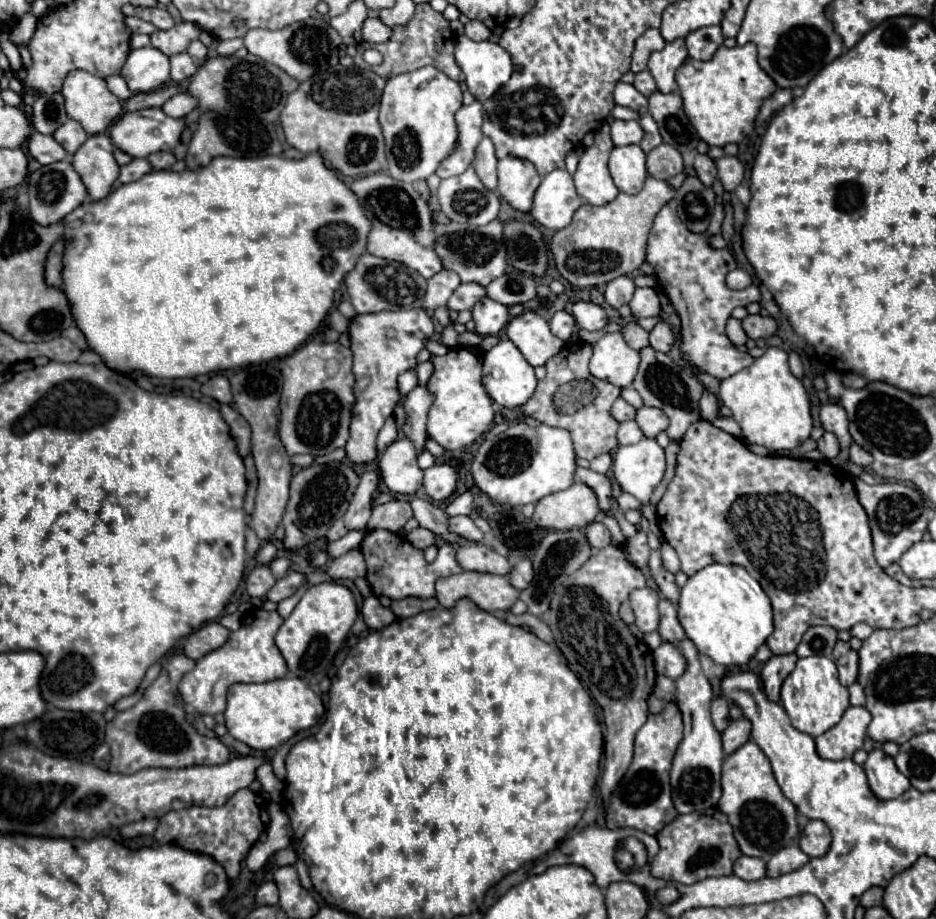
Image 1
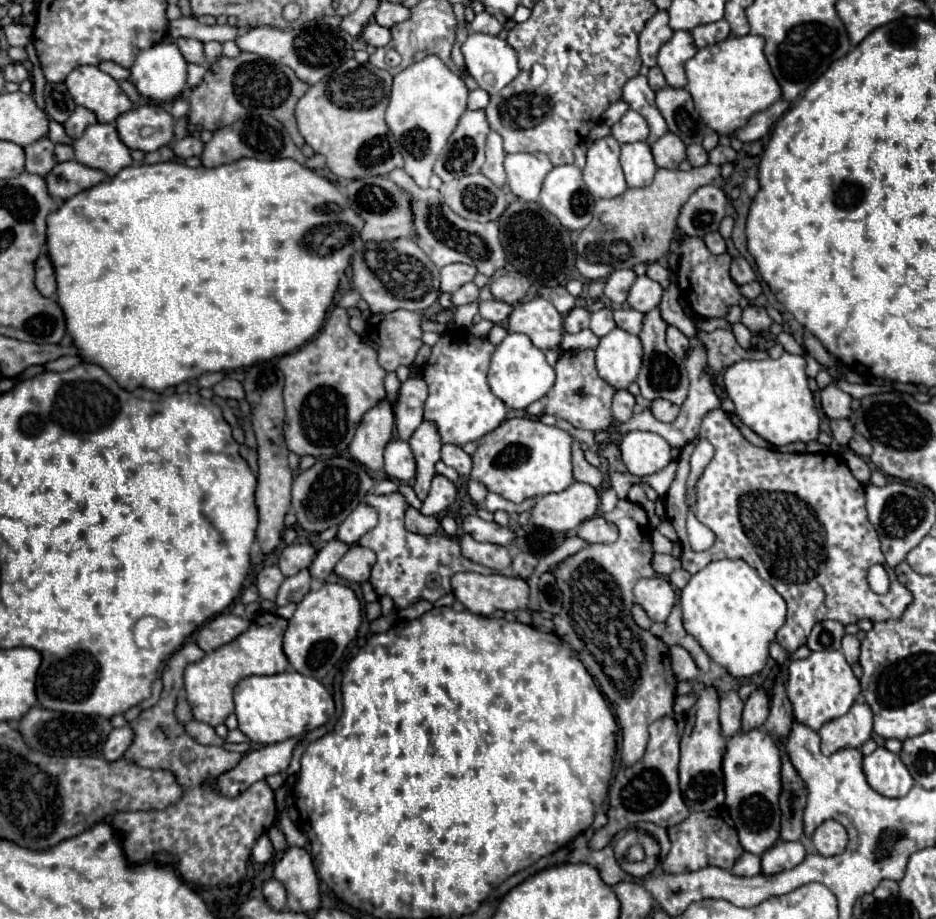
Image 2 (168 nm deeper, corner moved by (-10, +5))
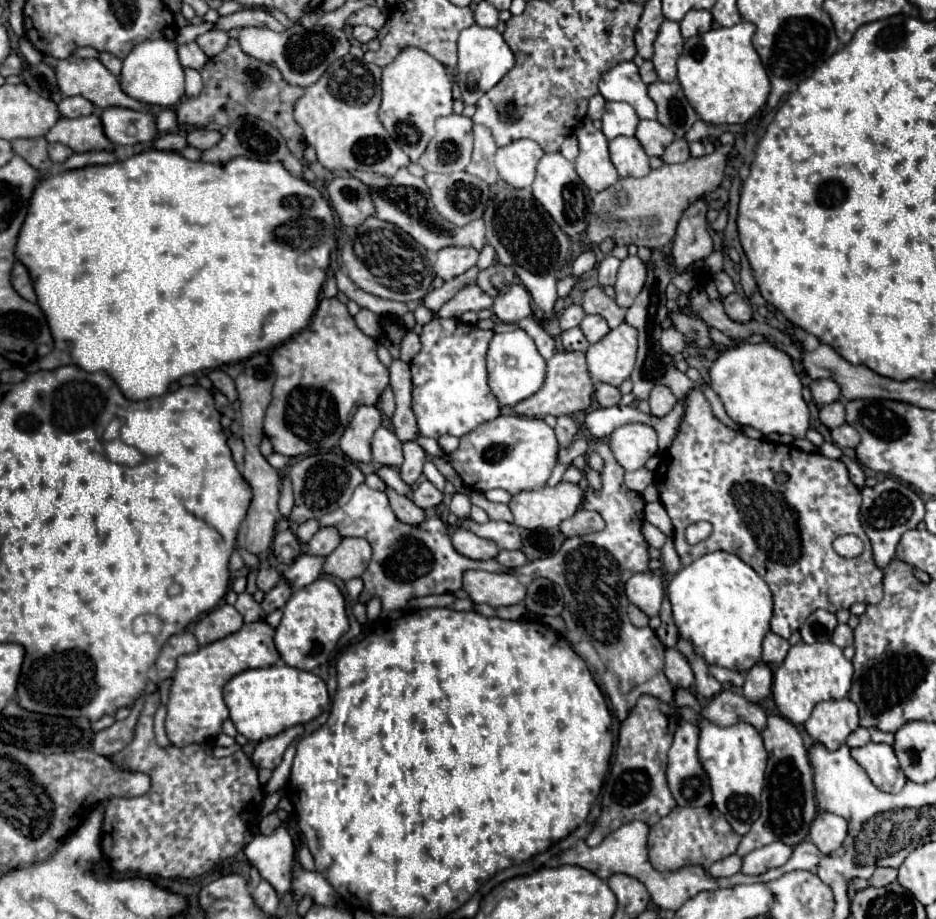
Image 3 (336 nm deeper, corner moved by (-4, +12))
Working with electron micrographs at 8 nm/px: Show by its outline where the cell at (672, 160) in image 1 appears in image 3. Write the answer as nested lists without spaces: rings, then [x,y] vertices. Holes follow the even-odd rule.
[[[640,121],[636,129],[636,139],[644,147],[646,155],[660,157],[666,151],[666,147],[674,141],[674,133],[658,121]]]

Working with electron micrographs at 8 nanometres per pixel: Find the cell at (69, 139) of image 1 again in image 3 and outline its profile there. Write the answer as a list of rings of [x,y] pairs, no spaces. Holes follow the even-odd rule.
[[[76,95],[76,97],[64,97],[62,103],[58,105],[60,115],[62,117],[68,117],[68,119],[76,119],[76,117],[82,117],[82,115],[90,115],[90,113],[94,113],[94,109],[96,107],[88,99],[84,99],[80,95]]]

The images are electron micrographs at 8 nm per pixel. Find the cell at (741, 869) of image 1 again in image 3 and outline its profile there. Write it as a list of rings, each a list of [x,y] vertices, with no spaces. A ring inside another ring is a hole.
[[[728,855],[708,867],[708,873],[714,877],[730,877],[742,869],[742,857],[740,855]]]

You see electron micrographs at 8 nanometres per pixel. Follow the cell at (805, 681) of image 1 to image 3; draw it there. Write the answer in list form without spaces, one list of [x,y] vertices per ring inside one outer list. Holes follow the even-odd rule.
[[[822,641],[812,645],[798,643],[790,647],[786,659],[774,673],[772,693],[780,715],[786,717],[790,723],[800,725],[806,723],[806,719],[812,715],[816,703],[828,699],[844,699],[848,697],[850,687],[852,687],[852,663],[842,655],[842,649],[836,647],[832,641]]]

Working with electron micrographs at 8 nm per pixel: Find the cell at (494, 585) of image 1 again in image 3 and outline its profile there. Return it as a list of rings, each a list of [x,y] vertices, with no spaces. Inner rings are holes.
[[[466,571],[462,577],[462,589],[474,603],[486,603],[490,607],[516,605],[526,597],[526,587],[508,573]]]

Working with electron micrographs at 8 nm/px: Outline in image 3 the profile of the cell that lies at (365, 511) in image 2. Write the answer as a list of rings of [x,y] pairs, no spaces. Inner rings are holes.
[[[322,527],[308,543],[308,553],[310,555],[330,555],[338,543],[342,541],[342,535],[338,535],[338,529],[336,527]]]

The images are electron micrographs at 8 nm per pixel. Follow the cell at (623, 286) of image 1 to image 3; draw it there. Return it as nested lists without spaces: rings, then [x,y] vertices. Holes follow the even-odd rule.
[[[606,255],[604,261],[598,265],[598,283],[600,283],[602,287],[614,285],[618,267],[620,267],[620,259],[616,259],[614,255]]]

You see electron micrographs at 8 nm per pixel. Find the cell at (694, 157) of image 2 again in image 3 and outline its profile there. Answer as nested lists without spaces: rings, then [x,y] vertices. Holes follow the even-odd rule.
[[[674,139],[670,147],[666,147],[662,159],[664,163],[684,163],[686,159],[690,159],[690,147],[686,139]]]

